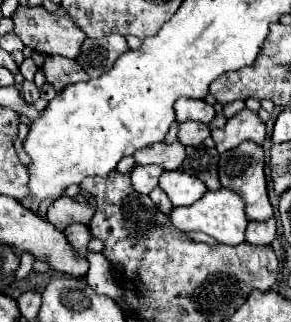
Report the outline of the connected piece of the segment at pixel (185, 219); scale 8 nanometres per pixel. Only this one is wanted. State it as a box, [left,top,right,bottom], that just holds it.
[169,188,249,246]

